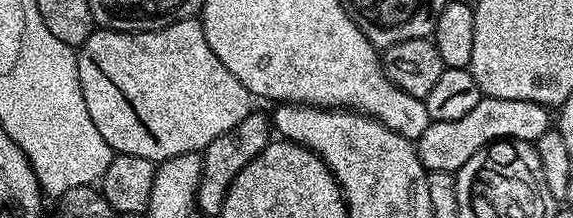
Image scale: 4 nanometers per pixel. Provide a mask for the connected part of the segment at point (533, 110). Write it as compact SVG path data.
M484 97L463 118L455 118L455 122L439 122L434 120L423 130L423 134L415 142L418 158L429 172L443 170L456 173L481 148L495 143L497 140L528 140L536 142L541 135L550 131L551 112L542 104L535 102L515 102L507 98Z

